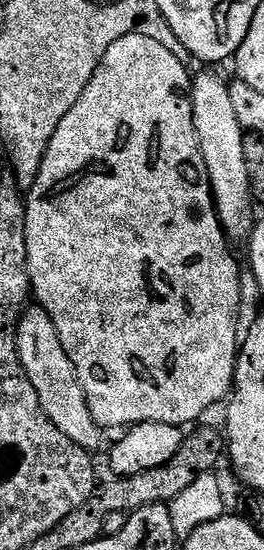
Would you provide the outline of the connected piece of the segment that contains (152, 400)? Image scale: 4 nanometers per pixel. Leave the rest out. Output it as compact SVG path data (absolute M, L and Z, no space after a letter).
M133 33L118 39L118 43L106 51L86 91L82 91L82 99L78 99L78 103L70 107L70 115L58 123L58 131L54 131L54 139L50 139L50 147L46 147L38 179L26 193L26 263L32 284L31 296L35 304L50 315L54 327L58 327L58 339L62 339L70 363L74 363L90 415L94 415L101 430L123 430L142 423L188 427L196 423L191 421L198 420L207 409L214 408L233 392L242 325L240 329L240 265L231 247L230 238L216 213L216 198L212 195L212 184L194 131L189 66L178 63L158 39L146 39L146 35Z

